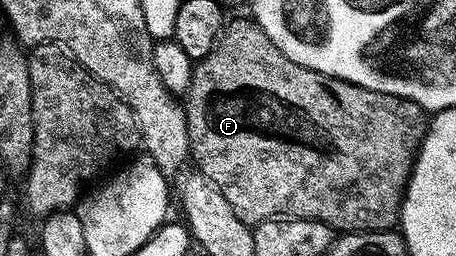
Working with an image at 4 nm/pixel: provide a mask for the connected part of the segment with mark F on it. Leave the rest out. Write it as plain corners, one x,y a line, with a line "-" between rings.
246,17
246,19
230,18
228,22
226,22
225,26
221,28
221,32
219,33
219,37
215,41
215,45
211,49
211,53
207,53
207,57
196,60
195,66
193,68
193,76
191,77
191,81
189,82
189,89
183,96
183,106
185,108
185,120
187,121
187,129
189,130
189,150
191,152
192,162
197,162
196,170
200,172
200,174
207,176
210,182
215,185
215,189
219,189
219,193
223,193
223,197
227,201
227,205
231,205
231,209
235,209
235,217
239,217
239,221
243,221
244,223
248,223
250,225
266,223
268,221
267,216
265,216
267,209
241,209
241,201
245,199
245,195
247,195
247,193
249,193
249,195
253,193
253,191
251,191
251,185
253,185
253,163
249,161
249,157
251,157
251,153
253,153
253,143
275,143
275,135
277,135
277,133
285,133
285,131
289,133
291,129
305,129
307,141
311,139
311,143
333,143
333,147
335,147
335,157
333,157
333,175
335,175
335,169
337,169
339,181
343,181
343,183
341,183
341,185
343,185
343,211
337,211
337,213
335,213
335,211
333,211
333,213
329,211
329,215
325,215
325,217
329,217
329,219
331,219
331,227
333,228
334,232
356,233
359,231
392,231
398,226
401,217
401,202
405,200
405,190
409,187
409,174
413,171
413,163
417,159
417,153
421,149
421,143
425,139
425,132
427,130
427,113
415,101
404,99
403,97
384,95
383,93
379,92
371,92
370,89
360,88
359,85
349,84
345,80
330,79
325,75
319,75
314,71
309,71
307,68
293,64
287,59
287,57
283,55
283,53
277,51
276,48
273,47
271,41
267,37
267,33
263,33
263,29
252,18

